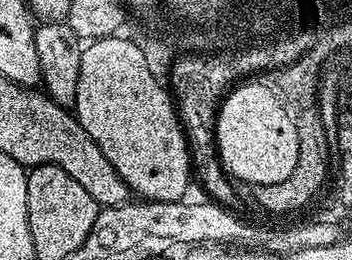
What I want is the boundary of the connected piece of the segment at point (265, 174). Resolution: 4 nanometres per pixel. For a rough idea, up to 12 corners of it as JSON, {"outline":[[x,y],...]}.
{"outline":[[268,85],[219,109],[219,157],[247,186],[285,182],[297,130]]}

